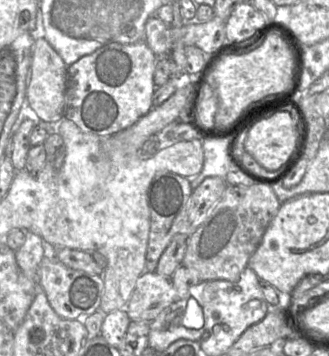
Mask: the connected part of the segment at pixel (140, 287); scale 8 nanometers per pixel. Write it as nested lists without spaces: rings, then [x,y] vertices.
[[[145,271],[136,281],[126,312],[131,321],[151,323],[177,300],[170,278]]]

